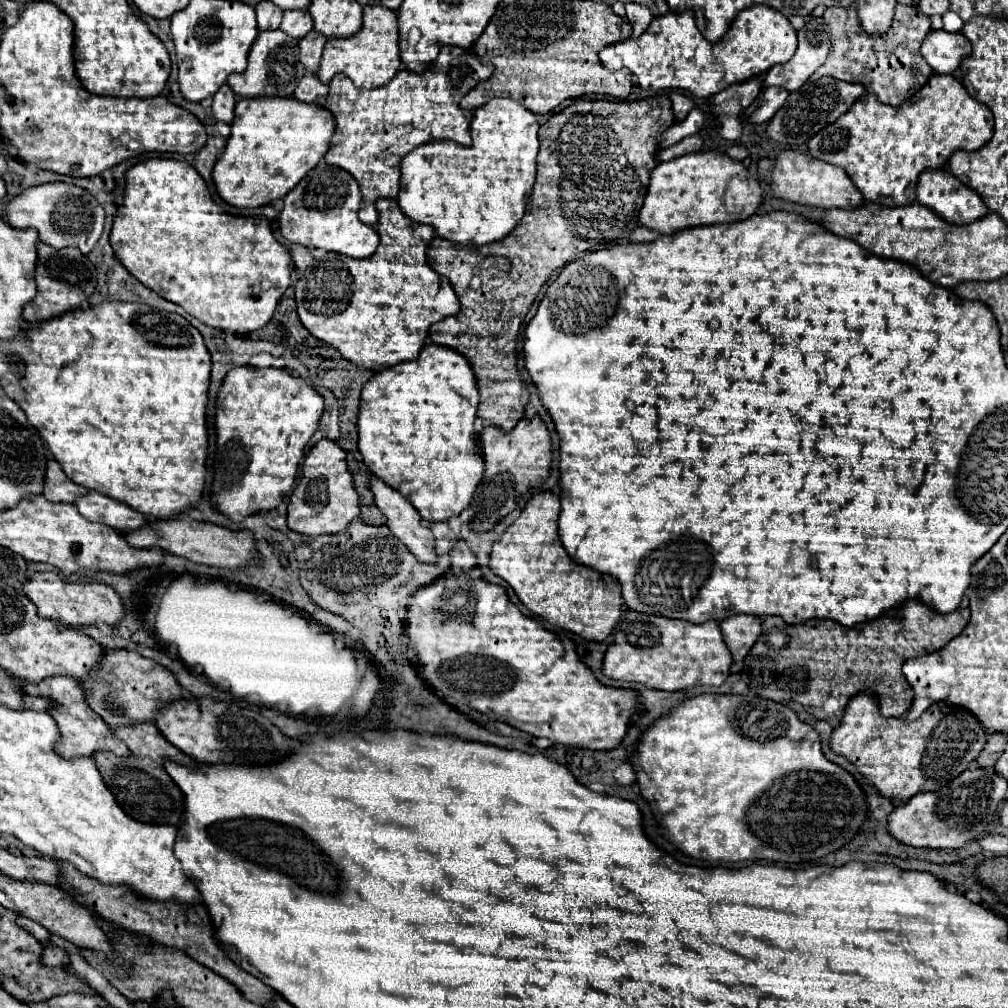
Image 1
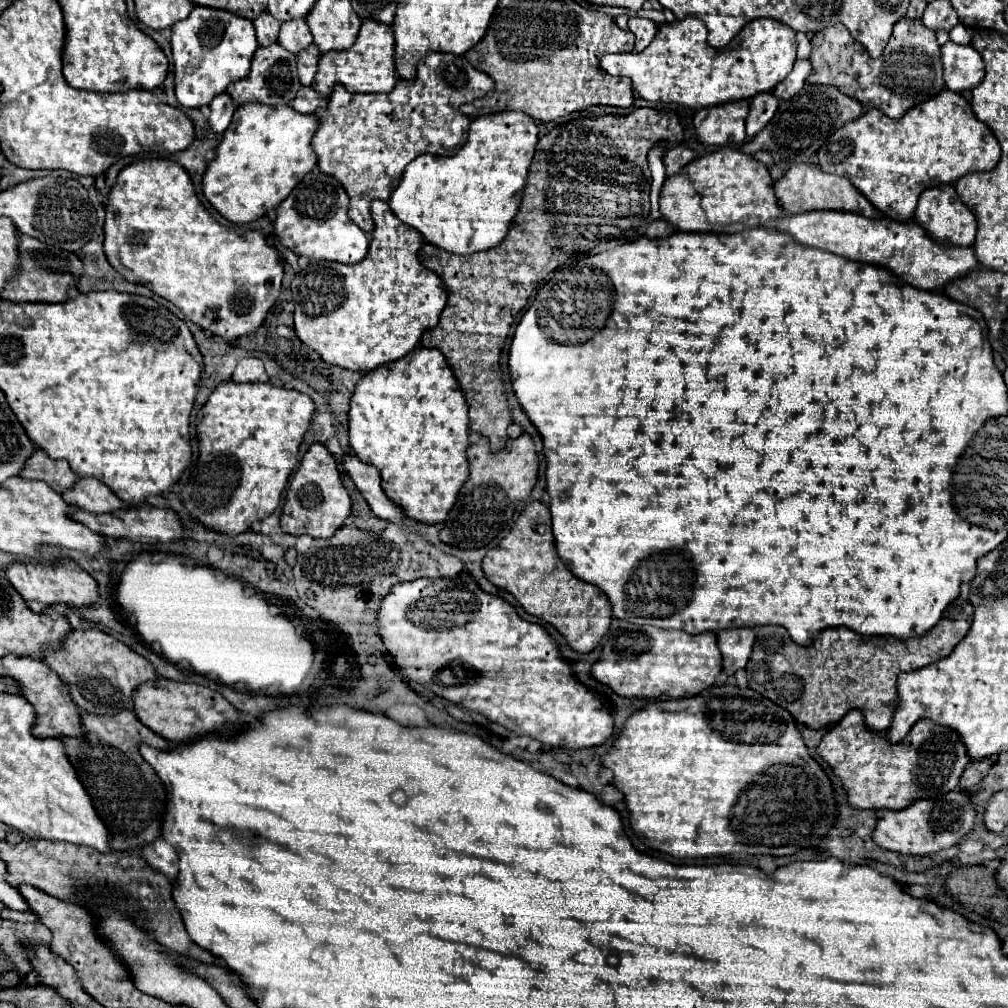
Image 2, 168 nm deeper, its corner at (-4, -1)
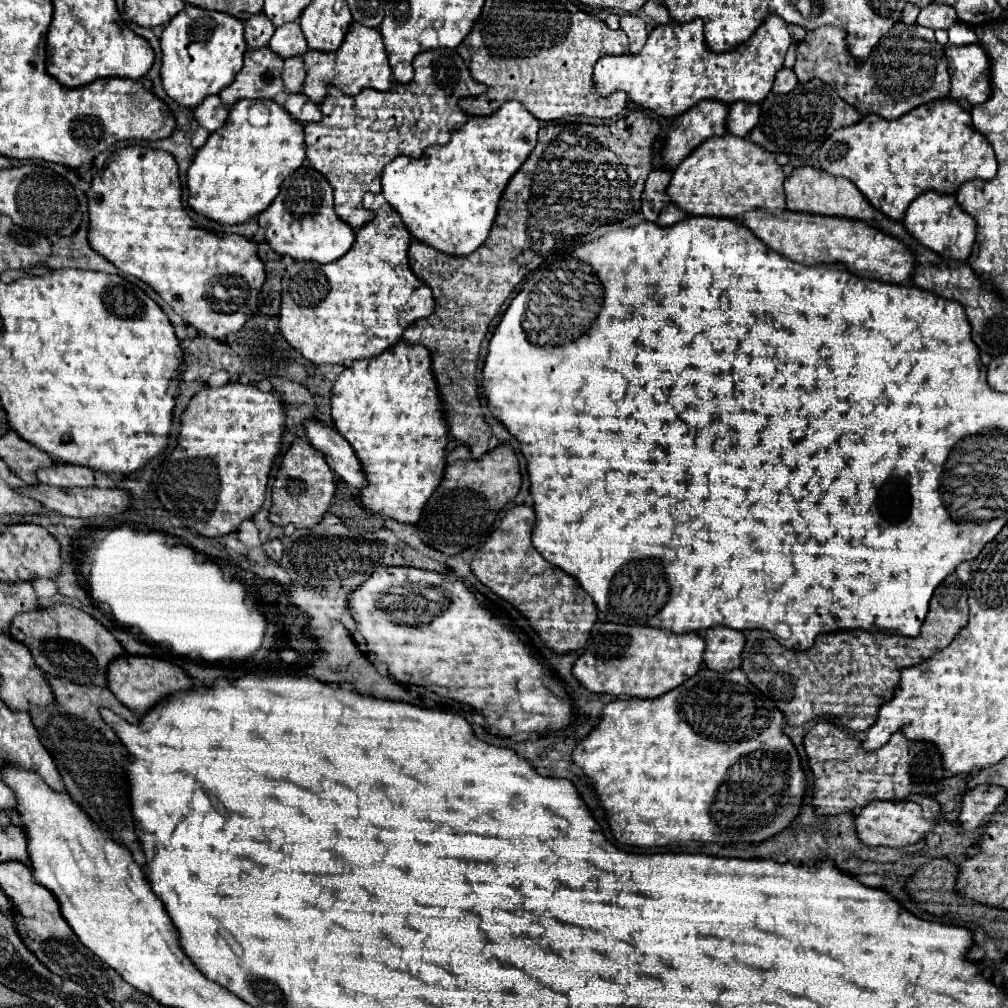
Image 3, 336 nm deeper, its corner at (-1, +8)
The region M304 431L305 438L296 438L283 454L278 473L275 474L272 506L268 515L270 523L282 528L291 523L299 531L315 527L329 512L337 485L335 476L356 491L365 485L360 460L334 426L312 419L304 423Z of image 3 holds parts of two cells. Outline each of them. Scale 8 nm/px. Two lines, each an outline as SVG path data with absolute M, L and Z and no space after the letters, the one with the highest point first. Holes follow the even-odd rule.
M312 419L304 423L304 431L307 441L324 456L335 476L356 491L365 485L365 475L361 471L360 460L353 452L350 443L338 434L334 426L324 425Z
M296 438L283 456L275 474L268 519L282 528L291 523L299 531L315 527L329 512L337 485L335 473L307 438Z

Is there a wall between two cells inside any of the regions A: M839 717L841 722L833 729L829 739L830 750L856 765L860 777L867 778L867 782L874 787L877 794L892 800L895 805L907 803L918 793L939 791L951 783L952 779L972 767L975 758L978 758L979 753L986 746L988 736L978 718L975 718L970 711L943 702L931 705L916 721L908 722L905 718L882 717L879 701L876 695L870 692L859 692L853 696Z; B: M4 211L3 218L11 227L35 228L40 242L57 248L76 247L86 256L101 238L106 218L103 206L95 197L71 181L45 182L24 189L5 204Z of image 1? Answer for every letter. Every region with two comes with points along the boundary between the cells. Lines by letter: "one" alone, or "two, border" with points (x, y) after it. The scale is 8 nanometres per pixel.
A: one
B: one

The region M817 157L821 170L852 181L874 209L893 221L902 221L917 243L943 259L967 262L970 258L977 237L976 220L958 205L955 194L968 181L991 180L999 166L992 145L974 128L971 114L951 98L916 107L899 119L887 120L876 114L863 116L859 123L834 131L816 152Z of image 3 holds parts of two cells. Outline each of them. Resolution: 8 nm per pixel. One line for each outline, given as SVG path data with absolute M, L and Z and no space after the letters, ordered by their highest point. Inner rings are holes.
M951 98L916 107L899 119L887 120L876 114L863 116L859 123L834 131L816 152L815 159L817 157L821 170L852 181L874 209L899 222L903 220L910 203L925 191L955 196L964 183L989 181L999 168L992 145L974 128L971 114Z
M925 191L910 203L902 222L917 243L943 259L967 262L970 258L977 237L976 220L963 211L955 196Z

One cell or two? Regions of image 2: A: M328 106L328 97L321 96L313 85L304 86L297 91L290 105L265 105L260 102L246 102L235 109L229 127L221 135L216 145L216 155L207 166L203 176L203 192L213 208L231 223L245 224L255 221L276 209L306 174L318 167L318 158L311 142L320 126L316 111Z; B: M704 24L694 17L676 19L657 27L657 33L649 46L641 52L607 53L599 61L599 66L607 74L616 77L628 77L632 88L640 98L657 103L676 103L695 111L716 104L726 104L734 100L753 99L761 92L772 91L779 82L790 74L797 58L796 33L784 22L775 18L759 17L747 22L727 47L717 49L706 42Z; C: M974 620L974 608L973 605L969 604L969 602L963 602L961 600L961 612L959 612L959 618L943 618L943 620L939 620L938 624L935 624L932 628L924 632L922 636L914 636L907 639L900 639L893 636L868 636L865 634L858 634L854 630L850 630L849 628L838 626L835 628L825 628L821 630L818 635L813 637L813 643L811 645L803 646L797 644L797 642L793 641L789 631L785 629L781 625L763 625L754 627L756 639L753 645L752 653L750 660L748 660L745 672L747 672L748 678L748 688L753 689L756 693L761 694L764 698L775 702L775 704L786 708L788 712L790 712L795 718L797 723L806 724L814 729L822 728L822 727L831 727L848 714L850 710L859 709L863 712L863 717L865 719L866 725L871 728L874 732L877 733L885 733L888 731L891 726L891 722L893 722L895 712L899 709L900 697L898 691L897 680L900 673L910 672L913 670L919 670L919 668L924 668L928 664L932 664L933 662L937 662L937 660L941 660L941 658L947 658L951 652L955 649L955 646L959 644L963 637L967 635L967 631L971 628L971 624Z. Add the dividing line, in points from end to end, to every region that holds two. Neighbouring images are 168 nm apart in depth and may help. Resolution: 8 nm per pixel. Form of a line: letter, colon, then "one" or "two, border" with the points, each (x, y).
A: two, border (289, 105), (303, 113), (314, 114)
B: one
C: one

